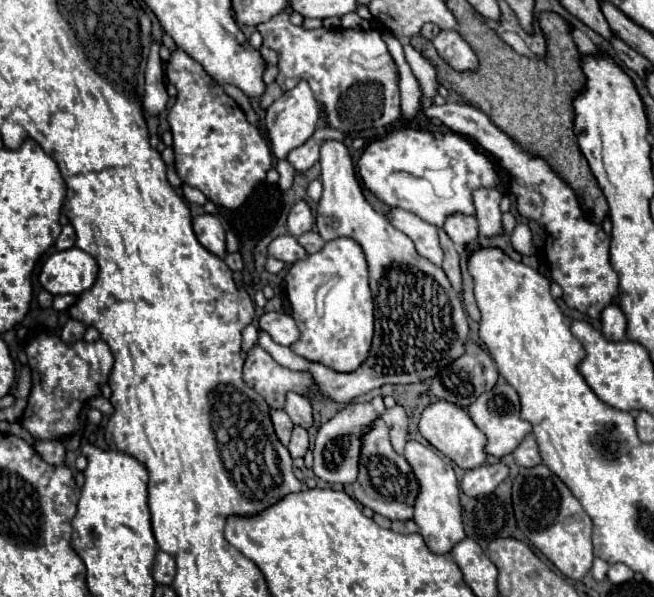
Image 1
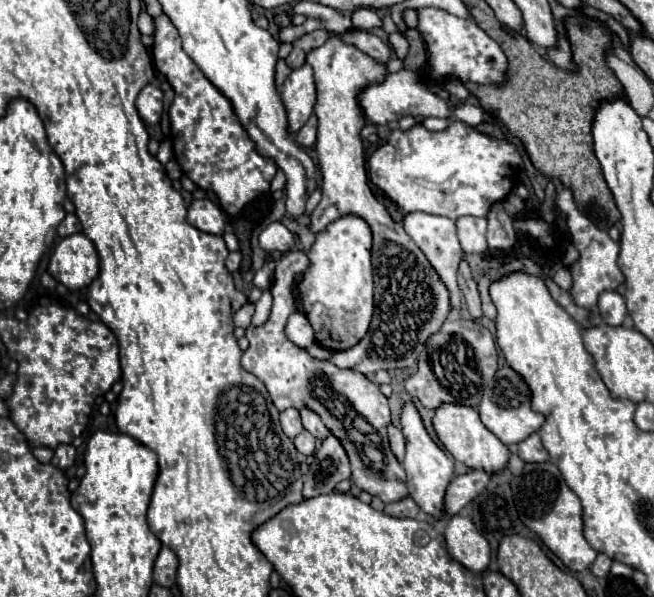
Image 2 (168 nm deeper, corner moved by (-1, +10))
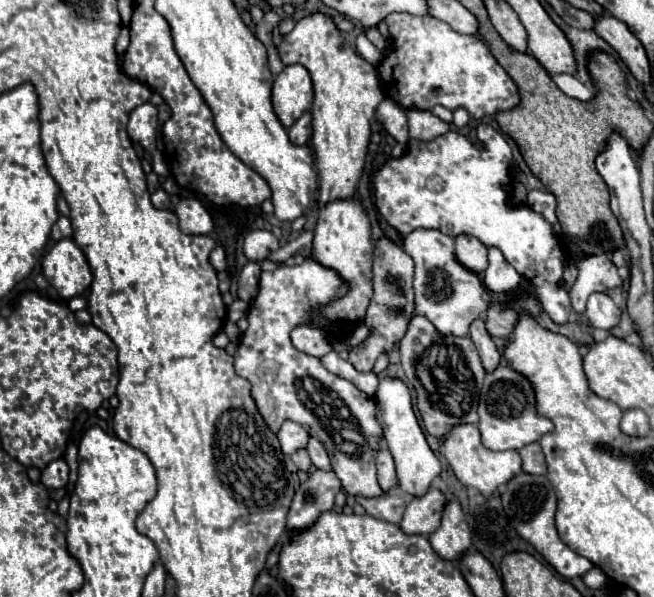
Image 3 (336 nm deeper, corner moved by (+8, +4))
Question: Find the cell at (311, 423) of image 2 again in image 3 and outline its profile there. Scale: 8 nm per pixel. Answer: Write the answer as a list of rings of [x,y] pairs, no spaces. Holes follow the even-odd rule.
[[[310,437],[306,451],[308,451],[308,455],[310,455],[310,459],[312,459],[312,463],[314,463],[314,467],[316,467],[316,469],[332,471],[330,459],[328,459],[328,455],[326,455],[326,451],[324,451],[324,447],[322,447],[322,443],[320,443],[318,439]]]

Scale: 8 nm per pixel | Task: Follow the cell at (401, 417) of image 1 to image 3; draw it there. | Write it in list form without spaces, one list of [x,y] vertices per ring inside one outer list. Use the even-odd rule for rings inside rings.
[[[388,449],[378,451],[376,465],[378,465],[378,483],[380,483],[380,489],[384,493],[392,491],[394,485],[396,485],[396,471],[394,471],[394,461],[392,461],[392,455],[390,455]]]

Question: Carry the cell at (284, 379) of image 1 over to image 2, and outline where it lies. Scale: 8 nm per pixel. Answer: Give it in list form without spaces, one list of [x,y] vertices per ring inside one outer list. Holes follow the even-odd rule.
[[[289,251],[277,261],[275,281],[271,287],[271,317],[261,327],[249,327],[249,349],[241,357],[241,367],[253,373],[267,387],[279,411],[285,411],[287,407],[299,409],[305,403],[323,419],[325,427],[345,447],[353,469],[351,479],[359,489],[379,497],[383,503],[401,501],[409,493],[405,485],[405,469],[393,455],[387,439],[387,425],[391,423],[391,417],[385,395],[373,381],[361,377],[361,373],[353,373],[351,369],[337,369],[329,361],[311,357],[305,349],[293,345],[283,333],[289,313],[295,311],[295,279],[307,269],[307,265],[309,259],[303,251]]]

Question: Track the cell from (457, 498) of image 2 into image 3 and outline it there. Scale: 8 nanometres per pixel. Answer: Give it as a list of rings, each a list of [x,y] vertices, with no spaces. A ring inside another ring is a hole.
[[[428,489],[422,497],[412,497],[406,505],[400,529],[406,535],[430,535],[440,527],[446,495],[438,489]]]

